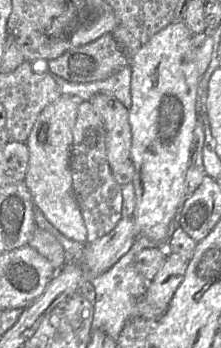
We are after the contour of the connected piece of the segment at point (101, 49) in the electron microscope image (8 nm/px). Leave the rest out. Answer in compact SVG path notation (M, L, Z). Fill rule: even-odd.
M107 33L47 61L47 70L69 82L91 83L105 80L129 64L130 58Z

